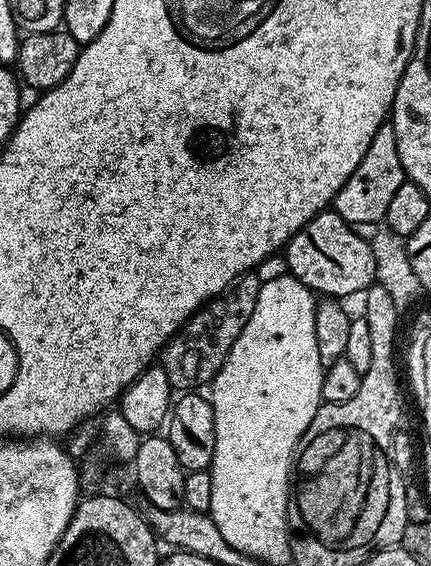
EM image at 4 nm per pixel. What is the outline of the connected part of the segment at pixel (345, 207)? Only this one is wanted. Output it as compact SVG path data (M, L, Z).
M385 122L371 140L370 148L358 164L358 169L354 170L354 174L336 196L334 210L353 226L381 223L395 191L404 184L405 179L404 167L398 156L397 138L394 136L391 123Z

